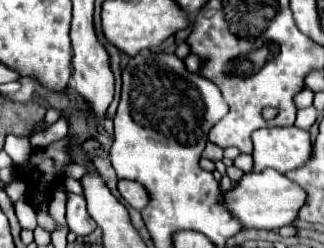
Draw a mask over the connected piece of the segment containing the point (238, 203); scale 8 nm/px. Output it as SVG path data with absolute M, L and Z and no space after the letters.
M265 170L261 174L255 172L245 174L241 182L225 194L225 206L233 216L241 220L245 228L265 228L265 230L279 230L291 224L297 218L297 212L301 204L305 204L305 200L307 200L305 190L293 180L287 180L285 174L279 174L275 170Z

